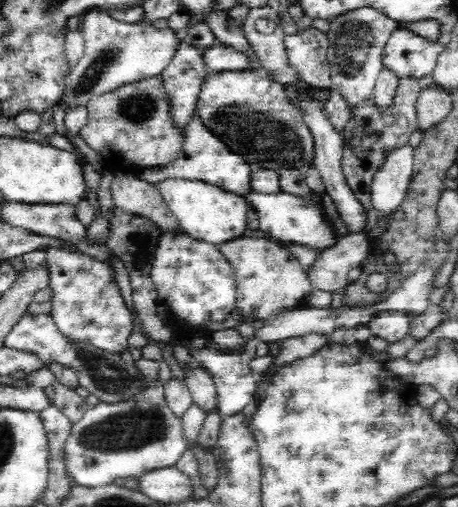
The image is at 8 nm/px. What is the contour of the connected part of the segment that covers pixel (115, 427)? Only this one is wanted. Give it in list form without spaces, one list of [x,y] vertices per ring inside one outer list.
[[[141,359],[136,362],[136,367],[142,375],[142,388],[134,396],[127,401],[99,401],[95,407],[86,409],[80,422],[71,427],[62,452],[71,483],[96,488],[112,484],[116,478],[140,478],[152,469],[174,467],[176,460],[190,447],[183,434],[181,419],[168,408],[164,387],[159,379],[160,362]]]

